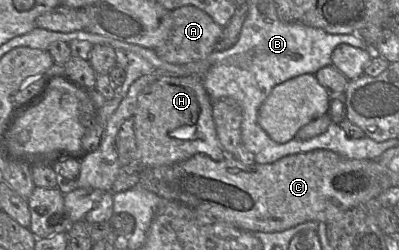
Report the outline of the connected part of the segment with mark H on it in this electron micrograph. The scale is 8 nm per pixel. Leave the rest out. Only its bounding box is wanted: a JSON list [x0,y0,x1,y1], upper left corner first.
[111,76,227,193]

